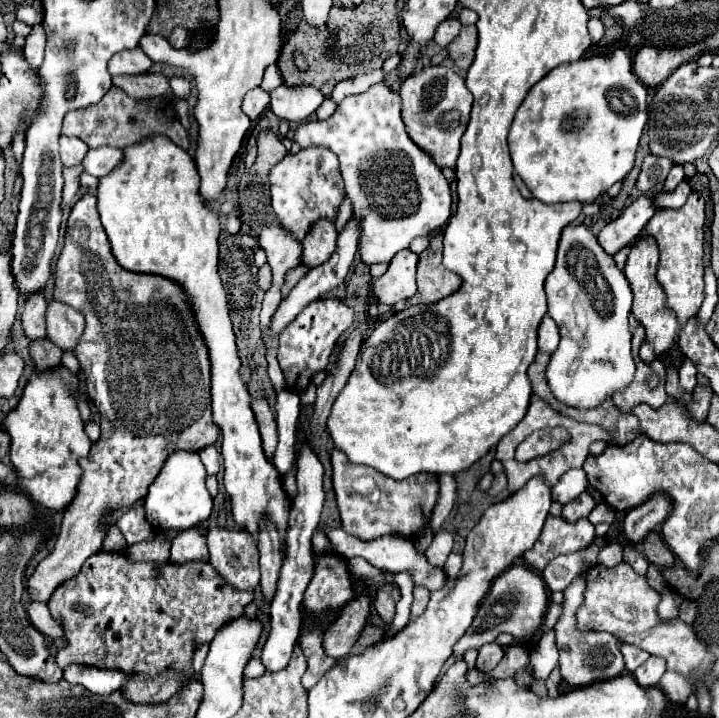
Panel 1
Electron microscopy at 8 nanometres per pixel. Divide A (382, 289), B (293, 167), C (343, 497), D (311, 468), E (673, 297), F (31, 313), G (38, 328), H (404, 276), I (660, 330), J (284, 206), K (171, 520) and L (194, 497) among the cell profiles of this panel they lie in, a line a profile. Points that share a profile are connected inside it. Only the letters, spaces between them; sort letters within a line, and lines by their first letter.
A H
B J
C
D
E
F G
I
K L

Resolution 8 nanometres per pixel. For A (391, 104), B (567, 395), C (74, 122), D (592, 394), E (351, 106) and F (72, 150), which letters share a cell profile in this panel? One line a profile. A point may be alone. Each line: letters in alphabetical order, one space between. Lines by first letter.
A E
B D
C
F

